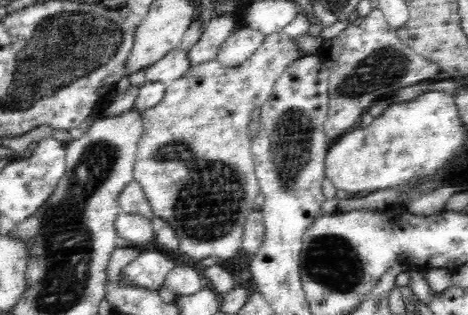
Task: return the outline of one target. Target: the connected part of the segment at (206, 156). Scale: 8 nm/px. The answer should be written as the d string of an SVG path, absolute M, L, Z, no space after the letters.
M284 32L271 33L267 35L259 49L255 50L249 58L241 65L235 68L223 66L219 61L211 60L203 65L191 67L188 73L177 81L173 81L164 91L163 100L155 105L152 109L147 109L140 113L142 116L143 134L141 135L138 144L138 154L134 165L133 180L137 181L145 192L145 197L149 201L149 206L152 210L152 215L165 220L173 229L177 238L179 238L179 249L183 253L187 253L191 259L205 259L205 257L213 257L213 259L229 259L242 249L242 239L244 235L244 225L247 217L258 207L255 204L255 199L260 193L259 182L255 173L255 166L252 159L252 139L249 135L249 123L252 120L252 113L257 108L261 108L263 103L272 95L275 83L279 77L286 73L287 69L293 64L296 59L299 59L304 53L301 52L298 42Z

